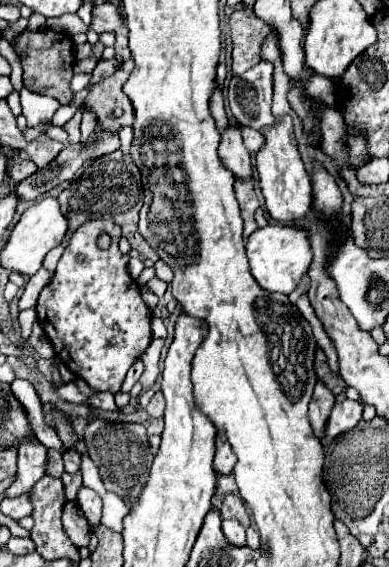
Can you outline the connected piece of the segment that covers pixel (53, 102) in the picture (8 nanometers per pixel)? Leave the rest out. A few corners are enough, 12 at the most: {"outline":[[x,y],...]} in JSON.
{"outline":[[21,93],[23,115],[29,127],[49,123],[59,105],[57,99]]}

